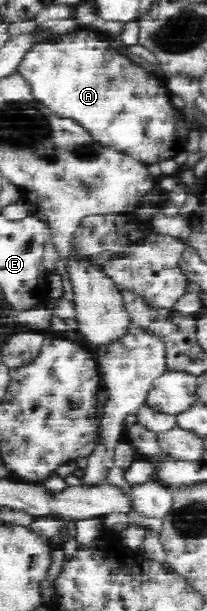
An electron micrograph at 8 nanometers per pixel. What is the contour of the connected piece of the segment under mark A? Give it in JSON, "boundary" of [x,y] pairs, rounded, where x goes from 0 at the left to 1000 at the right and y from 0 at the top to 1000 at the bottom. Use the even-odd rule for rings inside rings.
{"boundary":[[[382,46],[353,54],[290,56],[275,65],[203,69],[116,92],[87,116],[126,126],[164,160],[290,191],[367,198],[483,239],[614,252],[686,268],[754,268],[889,249],[918,208],[884,185],[831,173],[831,154],[802,146],[792,126],[754,128],[739,119],[643,103],[498,56],[464,59],[415,52],[425,47]]]}

